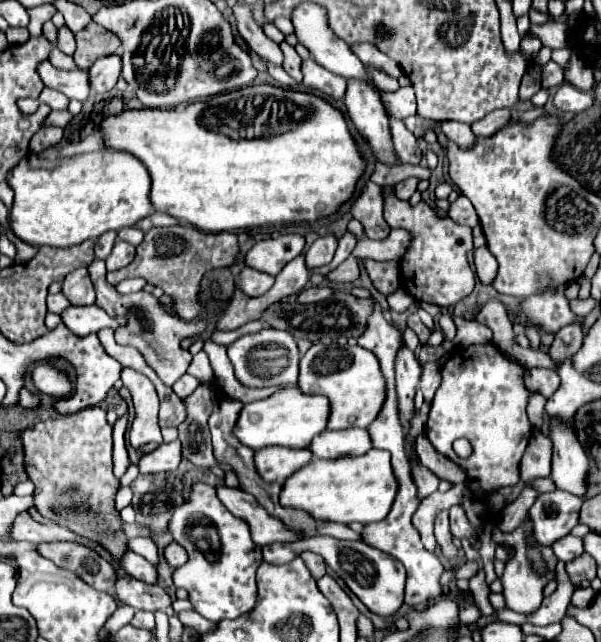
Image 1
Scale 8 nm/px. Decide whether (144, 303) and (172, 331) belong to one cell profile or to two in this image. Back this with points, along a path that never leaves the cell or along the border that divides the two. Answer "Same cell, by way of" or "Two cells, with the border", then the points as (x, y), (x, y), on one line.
Same cell, by way of (157, 318)

